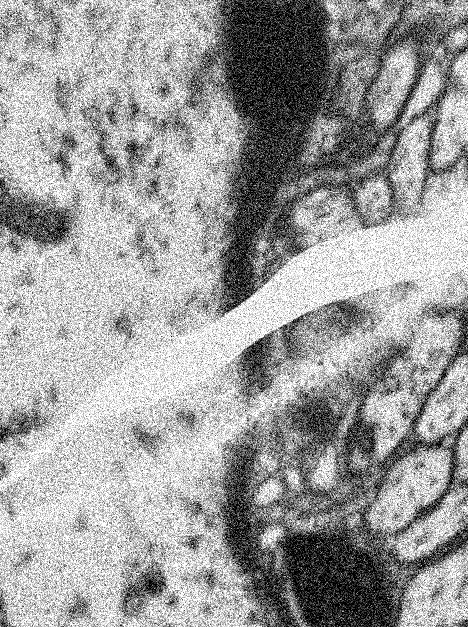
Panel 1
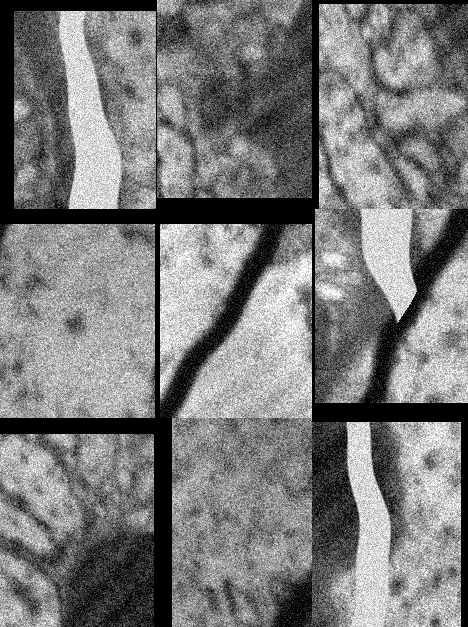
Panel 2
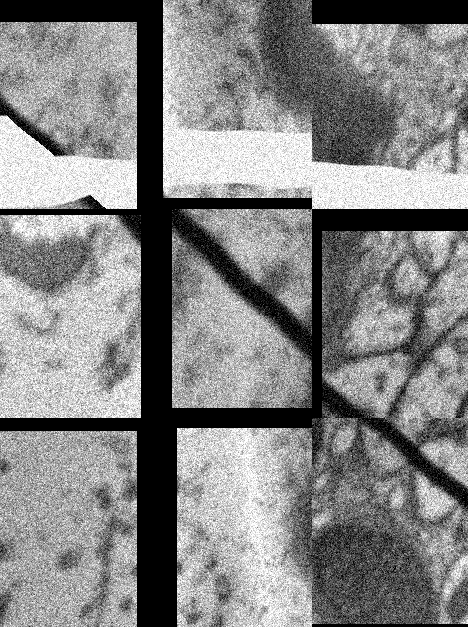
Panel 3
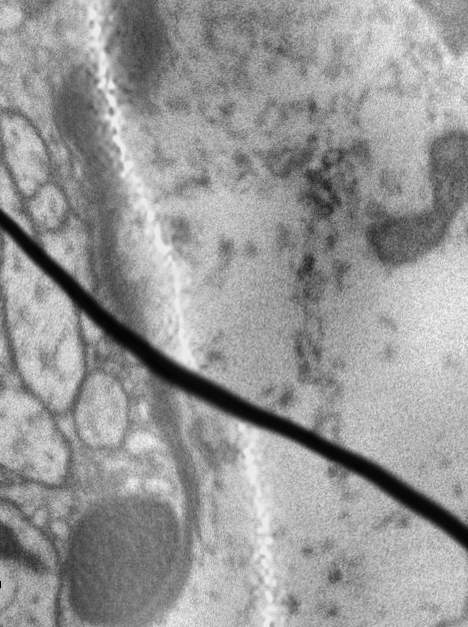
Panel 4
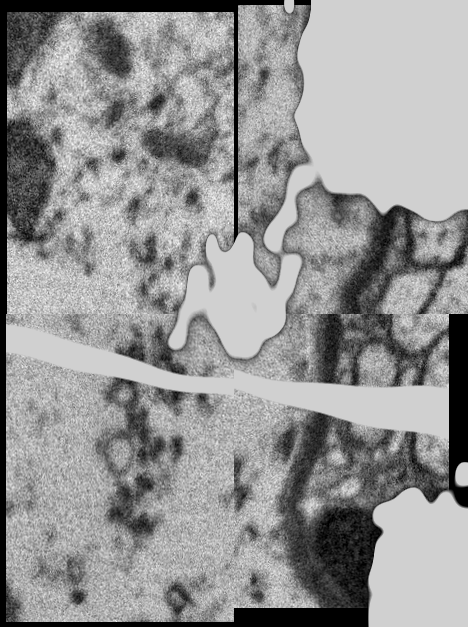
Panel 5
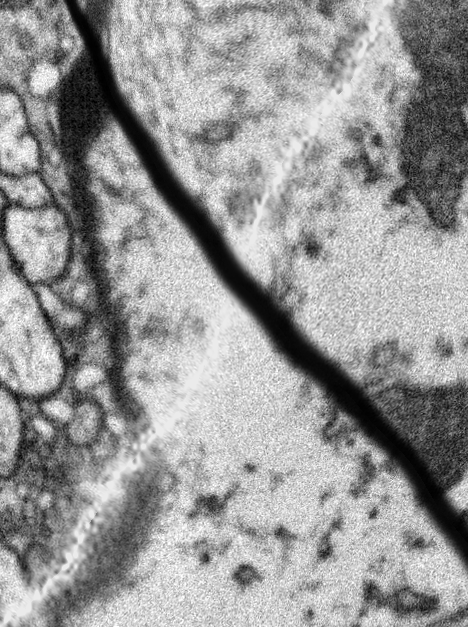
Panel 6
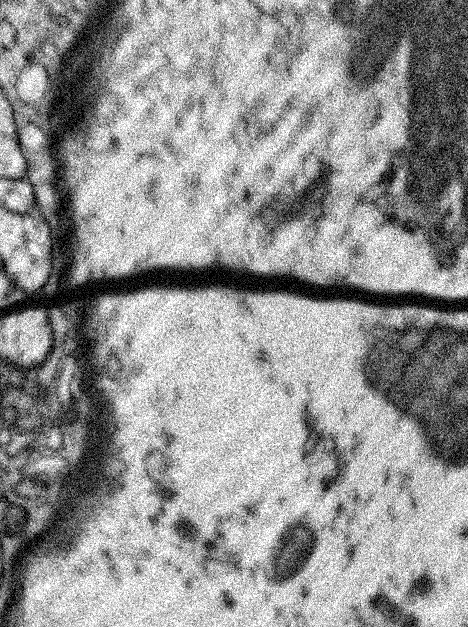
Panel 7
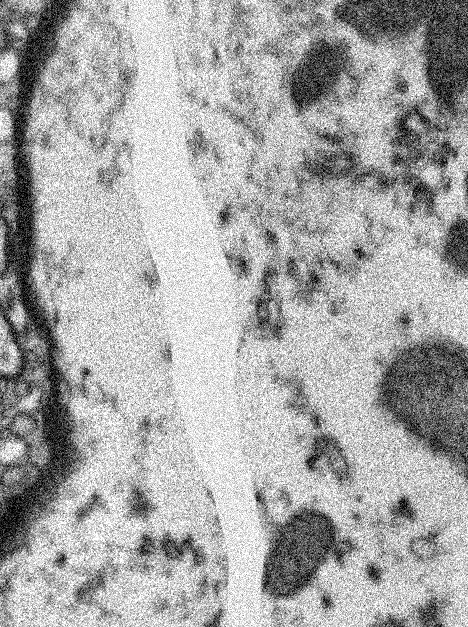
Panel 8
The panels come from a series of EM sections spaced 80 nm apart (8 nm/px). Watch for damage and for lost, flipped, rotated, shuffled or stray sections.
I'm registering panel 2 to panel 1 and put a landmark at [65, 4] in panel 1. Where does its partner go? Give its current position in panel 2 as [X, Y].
[286, 460]

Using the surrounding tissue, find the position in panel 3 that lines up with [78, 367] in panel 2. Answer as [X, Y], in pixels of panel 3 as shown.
[63, 591]

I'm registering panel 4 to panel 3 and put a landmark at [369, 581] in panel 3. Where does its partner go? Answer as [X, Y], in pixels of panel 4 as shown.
[142, 552]

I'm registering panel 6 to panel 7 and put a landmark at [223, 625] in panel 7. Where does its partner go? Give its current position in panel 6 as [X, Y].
[244, 597]

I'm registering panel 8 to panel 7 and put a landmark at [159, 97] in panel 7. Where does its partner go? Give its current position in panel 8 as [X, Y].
[129, 78]

